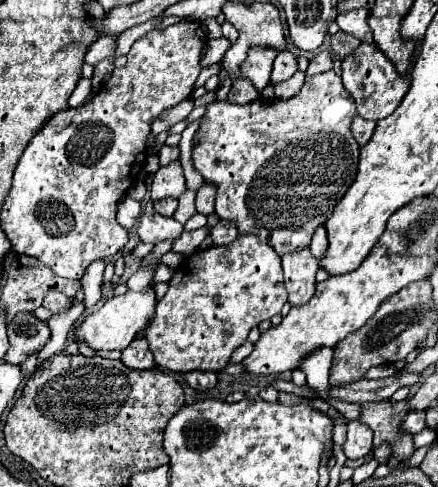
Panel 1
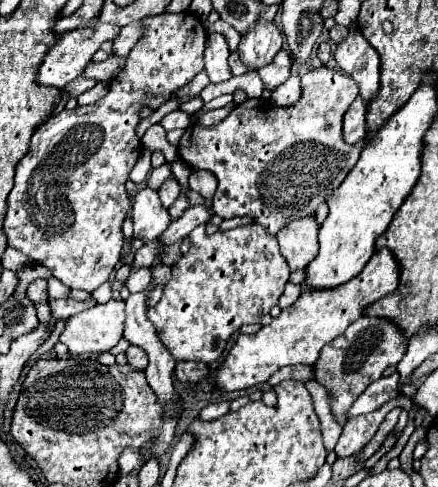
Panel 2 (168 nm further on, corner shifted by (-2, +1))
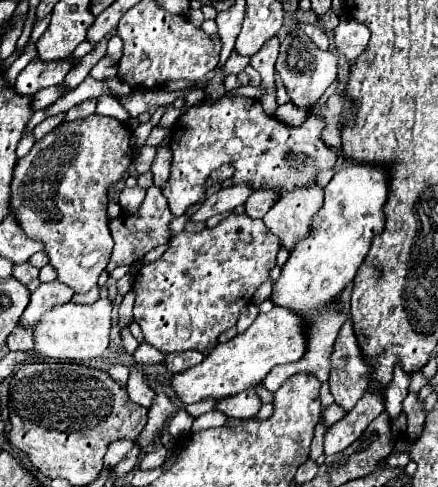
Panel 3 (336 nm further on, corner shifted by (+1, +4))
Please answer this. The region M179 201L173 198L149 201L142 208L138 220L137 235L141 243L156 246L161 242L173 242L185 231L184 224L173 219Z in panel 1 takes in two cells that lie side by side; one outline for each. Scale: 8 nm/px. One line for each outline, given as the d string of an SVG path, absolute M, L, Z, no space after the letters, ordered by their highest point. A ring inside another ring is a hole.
M173 198L162 199L161 201L153 202L153 208L156 213L163 217L173 217L178 208L179 201Z
M151 201L143 206L137 229L141 243L154 246L161 242L173 242L185 231L183 223L179 223L173 217L163 217L156 213Z

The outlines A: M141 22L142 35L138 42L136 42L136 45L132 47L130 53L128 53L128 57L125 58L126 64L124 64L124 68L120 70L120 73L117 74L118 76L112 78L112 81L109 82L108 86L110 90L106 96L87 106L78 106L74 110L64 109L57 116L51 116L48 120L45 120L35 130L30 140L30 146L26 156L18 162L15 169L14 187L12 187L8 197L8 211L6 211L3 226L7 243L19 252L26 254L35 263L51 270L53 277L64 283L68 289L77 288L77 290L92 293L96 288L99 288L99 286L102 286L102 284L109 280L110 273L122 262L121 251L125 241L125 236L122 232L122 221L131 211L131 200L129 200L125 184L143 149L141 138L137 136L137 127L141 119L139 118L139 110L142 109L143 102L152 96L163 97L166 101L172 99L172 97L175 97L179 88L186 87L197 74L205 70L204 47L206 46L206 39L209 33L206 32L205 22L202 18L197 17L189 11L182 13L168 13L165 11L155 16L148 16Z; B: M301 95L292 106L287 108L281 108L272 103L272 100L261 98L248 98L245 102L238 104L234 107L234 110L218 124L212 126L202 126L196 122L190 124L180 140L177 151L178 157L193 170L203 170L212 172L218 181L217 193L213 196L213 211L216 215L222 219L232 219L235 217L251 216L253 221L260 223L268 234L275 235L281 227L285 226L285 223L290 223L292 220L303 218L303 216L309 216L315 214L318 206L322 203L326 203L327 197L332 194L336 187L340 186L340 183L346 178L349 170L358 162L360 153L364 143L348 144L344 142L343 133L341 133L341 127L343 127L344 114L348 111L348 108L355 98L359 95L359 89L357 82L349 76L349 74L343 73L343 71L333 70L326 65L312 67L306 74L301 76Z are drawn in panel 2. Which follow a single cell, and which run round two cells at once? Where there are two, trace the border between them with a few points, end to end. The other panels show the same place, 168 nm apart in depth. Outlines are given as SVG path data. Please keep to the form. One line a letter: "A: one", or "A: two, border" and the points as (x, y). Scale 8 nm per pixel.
A: one
B: one

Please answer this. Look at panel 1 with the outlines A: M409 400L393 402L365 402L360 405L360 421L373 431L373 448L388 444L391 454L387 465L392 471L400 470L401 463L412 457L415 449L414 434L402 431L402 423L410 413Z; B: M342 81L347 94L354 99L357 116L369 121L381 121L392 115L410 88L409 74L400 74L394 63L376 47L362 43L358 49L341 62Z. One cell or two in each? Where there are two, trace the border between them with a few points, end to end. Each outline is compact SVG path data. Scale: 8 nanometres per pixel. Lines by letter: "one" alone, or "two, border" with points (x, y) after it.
A: one
B: one

